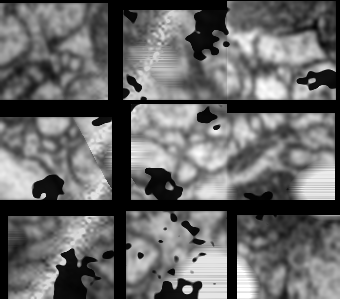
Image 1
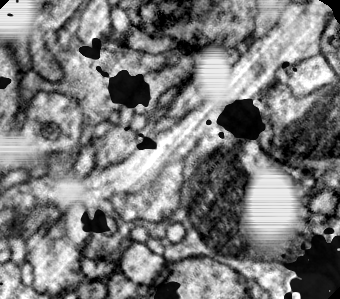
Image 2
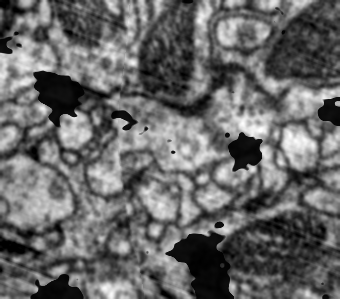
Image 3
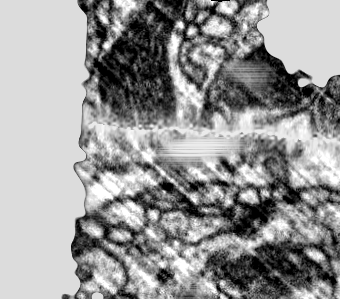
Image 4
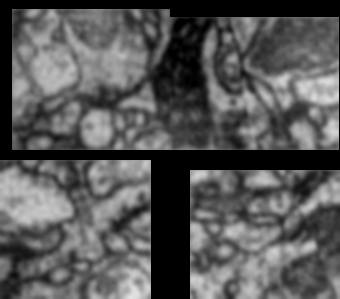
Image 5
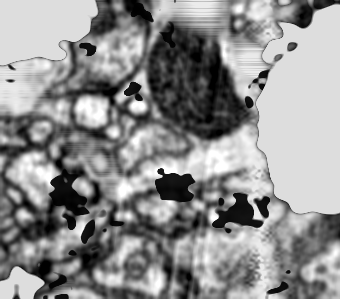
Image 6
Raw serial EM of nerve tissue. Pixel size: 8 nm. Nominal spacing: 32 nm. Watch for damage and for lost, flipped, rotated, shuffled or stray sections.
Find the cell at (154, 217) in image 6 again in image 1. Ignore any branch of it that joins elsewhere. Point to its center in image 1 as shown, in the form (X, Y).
(154, 158)

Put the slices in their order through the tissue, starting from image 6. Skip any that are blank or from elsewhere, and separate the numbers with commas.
6, 2, 4, 5, 1, 3

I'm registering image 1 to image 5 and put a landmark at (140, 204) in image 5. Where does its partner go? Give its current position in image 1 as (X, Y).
(135, 132)

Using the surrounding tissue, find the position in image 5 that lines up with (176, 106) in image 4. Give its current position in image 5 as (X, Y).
(218, 113)

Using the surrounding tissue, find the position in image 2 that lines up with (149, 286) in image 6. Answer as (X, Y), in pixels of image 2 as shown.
(43, 107)

